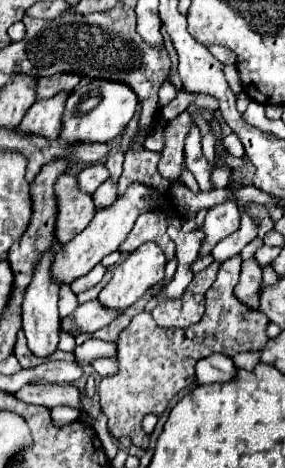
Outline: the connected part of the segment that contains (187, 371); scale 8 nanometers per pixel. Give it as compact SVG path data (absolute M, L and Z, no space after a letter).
M234 255L220 265L218 277L206 293L204 317L196 325L186 329L164 329L156 325L150 311L140 311L120 333L116 359L118 371L104 377L98 387L102 413L108 417L108 431L112 437L130 437L134 445L146 449L148 437L140 427L142 417L146 413L162 415L172 397L194 383L194 365L200 359L212 353L234 357L240 351L258 351L266 345L268 317L264 317L258 309L246 309L246 305L242 305L232 293L238 283L240 269L240 255Z

